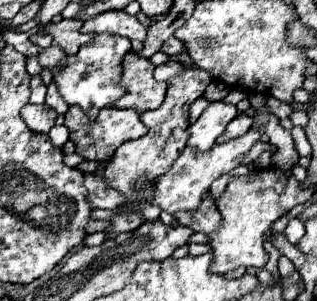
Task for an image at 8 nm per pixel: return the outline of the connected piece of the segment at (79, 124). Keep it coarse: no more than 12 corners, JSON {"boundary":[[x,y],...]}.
{"boundary":[[70,106],[64,124],[76,152],[108,162],[148,132],[140,110],[110,108],[90,122]]}

